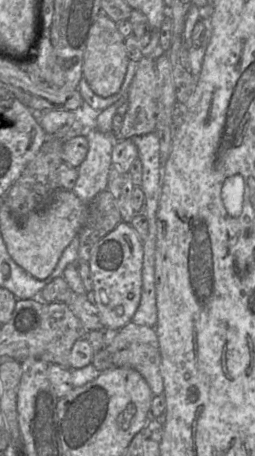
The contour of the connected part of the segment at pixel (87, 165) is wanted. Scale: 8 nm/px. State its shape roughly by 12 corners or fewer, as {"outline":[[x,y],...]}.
{"outline":[[87,131],[74,193],[90,204],[107,190],[116,138]]}

